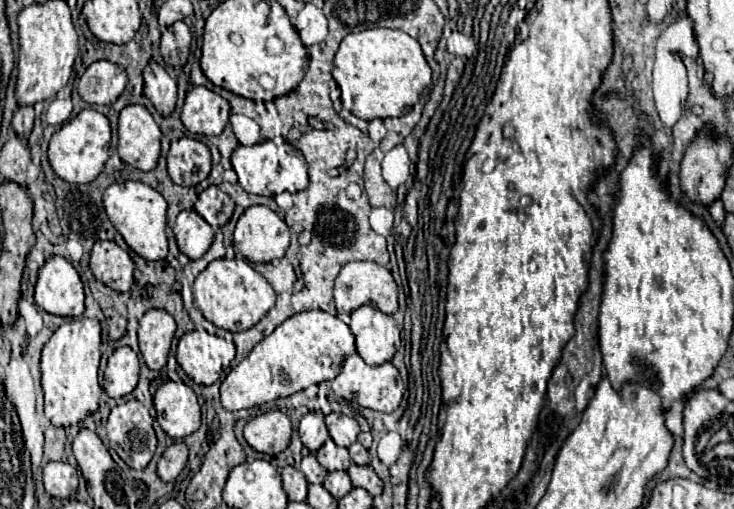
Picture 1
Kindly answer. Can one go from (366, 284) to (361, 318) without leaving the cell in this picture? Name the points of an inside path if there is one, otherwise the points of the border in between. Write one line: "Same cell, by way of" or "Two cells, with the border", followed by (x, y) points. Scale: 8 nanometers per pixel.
Two cells, with the border (347, 316), (362, 305), (373, 305), (380, 309), (382, 313), (392, 316)

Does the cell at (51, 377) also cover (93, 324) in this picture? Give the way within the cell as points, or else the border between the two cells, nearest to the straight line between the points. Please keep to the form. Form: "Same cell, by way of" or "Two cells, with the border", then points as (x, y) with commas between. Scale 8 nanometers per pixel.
Same cell, by way of (83, 350)

